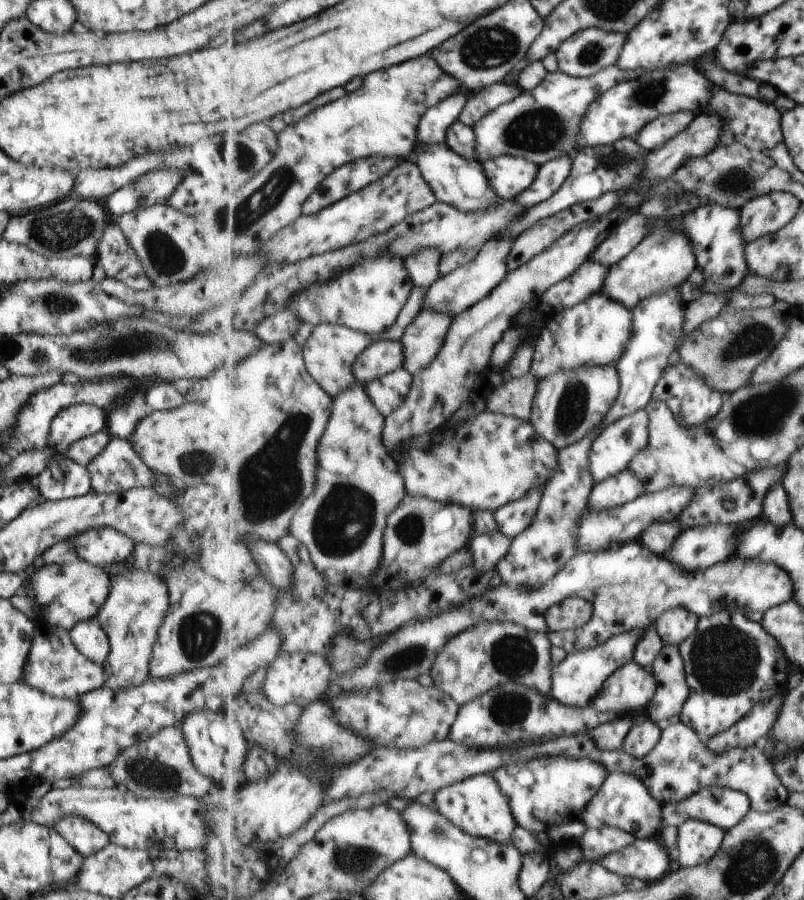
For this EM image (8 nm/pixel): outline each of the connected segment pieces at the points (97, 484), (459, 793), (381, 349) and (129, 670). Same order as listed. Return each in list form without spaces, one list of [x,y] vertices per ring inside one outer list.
[[[117,437],[91,459],[86,471],[94,493],[124,493],[137,487],[153,487],[154,472],[133,452],[130,442]]]
[[[483,773],[443,787],[435,793],[434,802],[443,816],[470,835],[493,842],[511,843],[511,836],[518,822],[513,814],[510,800],[505,796],[495,775]]]
[[[388,336],[373,341],[355,361],[354,373],[361,385],[367,386],[375,379],[404,367],[404,346]]]
[[[128,562],[124,565],[126,568],[122,569],[118,575],[108,575],[108,593],[95,616],[107,635],[109,645],[107,658],[101,664],[104,670],[104,681],[101,687],[115,690],[137,686],[148,678],[150,652],[156,639],[157,629],[161,626],[168,607],[168,588],[163,578],[150,572],[129,569]]]

